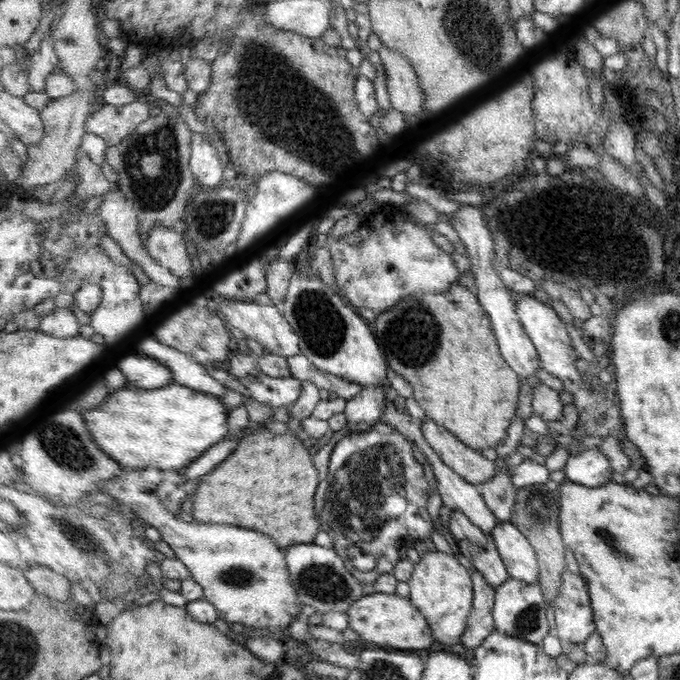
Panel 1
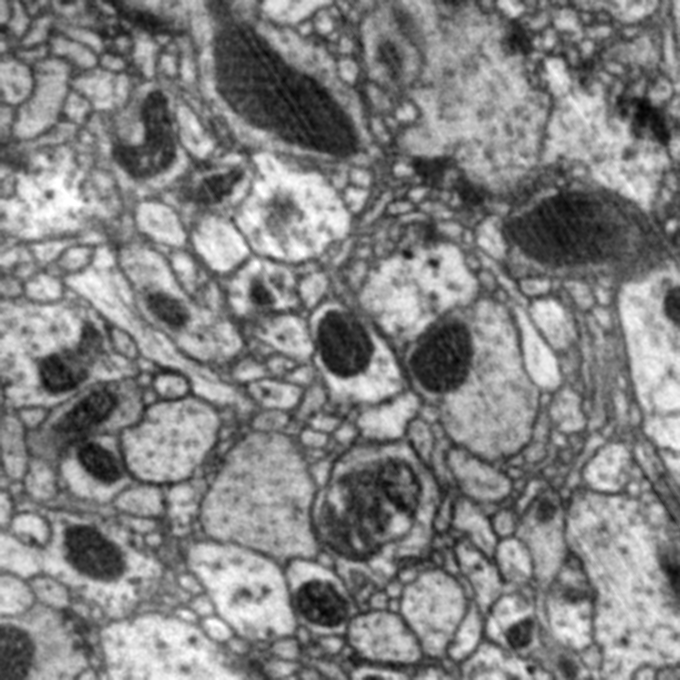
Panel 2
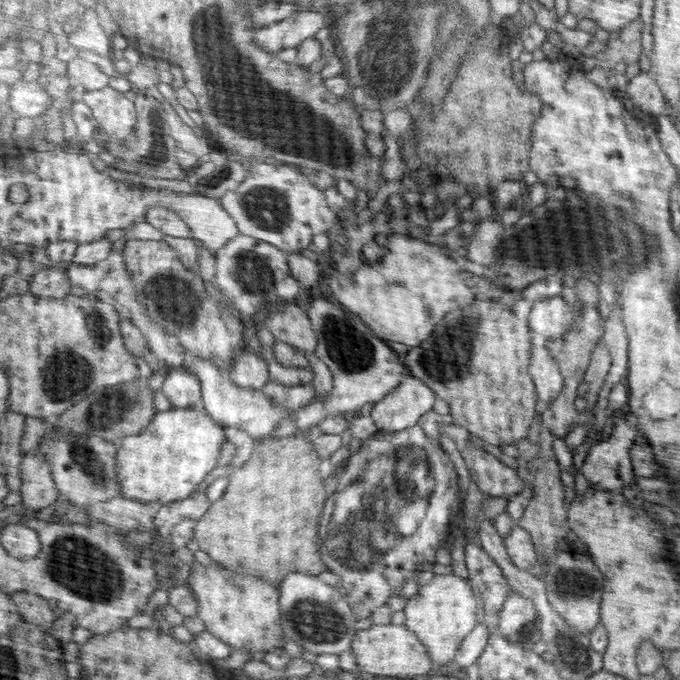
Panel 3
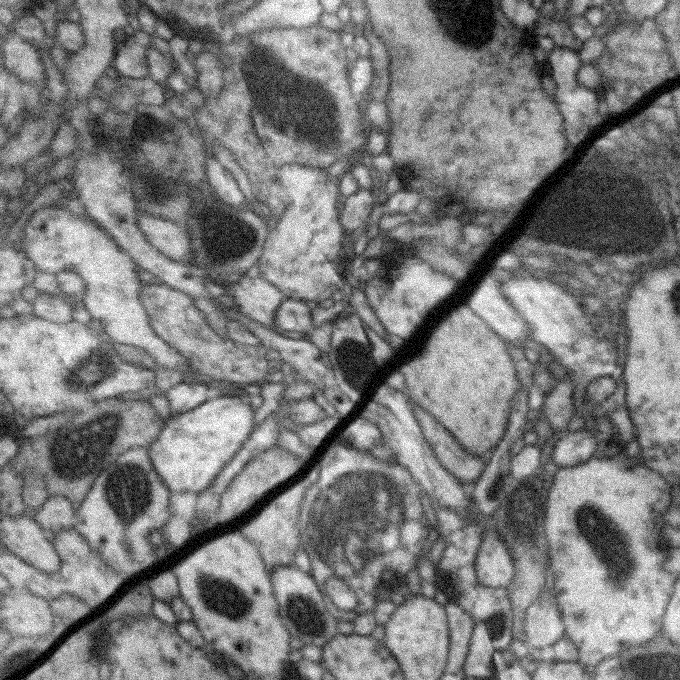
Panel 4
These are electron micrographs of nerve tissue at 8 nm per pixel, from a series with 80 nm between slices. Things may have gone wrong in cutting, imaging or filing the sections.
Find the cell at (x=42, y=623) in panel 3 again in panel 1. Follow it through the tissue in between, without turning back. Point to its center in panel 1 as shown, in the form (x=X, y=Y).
(x=44, y=580)

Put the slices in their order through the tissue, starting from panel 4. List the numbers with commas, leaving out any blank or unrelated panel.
4, 1, 2, 3

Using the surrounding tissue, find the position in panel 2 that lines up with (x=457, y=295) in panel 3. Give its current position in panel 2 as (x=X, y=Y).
(x=459, y=280)

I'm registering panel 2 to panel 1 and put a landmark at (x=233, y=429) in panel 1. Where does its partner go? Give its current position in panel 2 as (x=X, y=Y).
(x=230, y=434)

